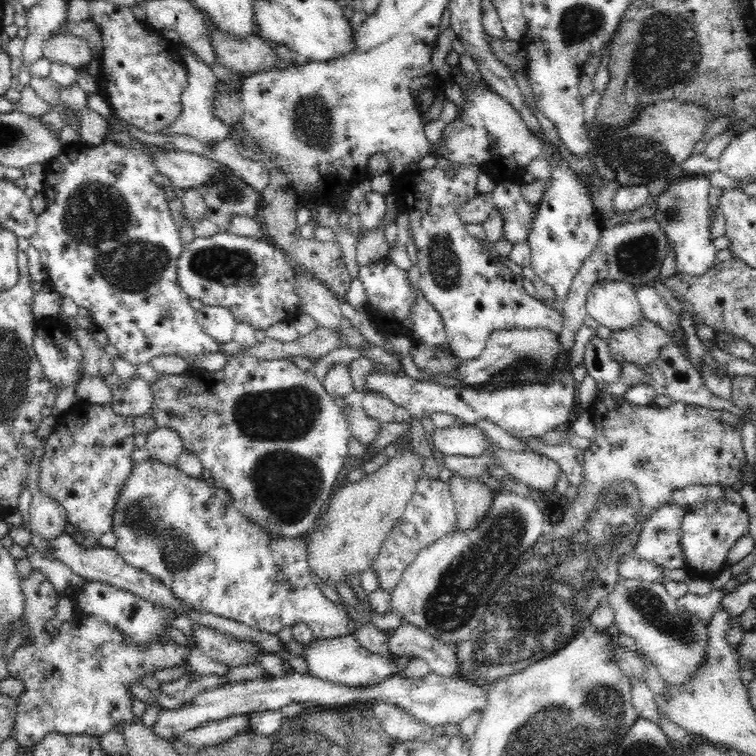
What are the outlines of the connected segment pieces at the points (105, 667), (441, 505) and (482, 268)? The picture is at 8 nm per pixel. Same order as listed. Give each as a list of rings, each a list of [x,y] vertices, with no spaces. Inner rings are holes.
[[[35,569],[30,572],[28,578],[21,578],[20,584],[25,596],[24,625],[27,625],[34,634],[32,644],[18,647],[6,662],[8,676],[22,680],[25,686],[25,691],[16,698],[16,718],[10,730],[10,737],[14,737],[20,747],[34,746],[51,732],[99,737],[108,731],[115,730],[120,723],[136,722],[134,713],[130,710],[134,698],[127,691],[129,684],[139,683],[138,679],[146,674],[153,676],[154,670],[172,668],[186,663],[189,655],[189,647],[186,645],[180,645],[169,639],[156,640],[141,648],[139,644],[130,640],[129,636],[108,626],[100,618],[84,614],[79,609],[74,611],[72,620],[65,621],[57,633],[50,636],[44,630],[44,626],[57,614],[56,605],[60,592],[54,590],[48,576]]]
[[[422,476],[416,482],[414,494],[406,505],[405,511],[395,522],[387,538],[384,539],[380,552],[371,565],[372,570],[379,576],[379,589],[390,593],[393,588],[396,588],[404,570],[416,560],[416,555],[419,554],[420,549],[426,548],[448,533],[453,533],[456,528],[456,505],[451,495],[449,482],[444,482],[439,478]]]
[[[436,155],[436,157],[437,162],[432,169],[412,169],[398,175],[393,182],[391,194],[396,196],[397,202],[402,206],[399,215],[407,218],[408,234],[413,236],[418,258],[417,266],[421,273],[418,286],[424,294],[424,299],[442,318],[448,350],[462,361],[476,360],[484,352],[487,339],[495,331],[503,329],[546,329],[559,336],[564,327],[563,316],[556,310],[552,310],[550,306],[545,306],[530,297],[523,288],[524,279],[514,275],[508,266],[493,259],[484,244],[479,243],[476,237],[466,231],[468,225],[458,215],[460,206],[464,206],[466,202],[479,195],[476,182],[481,173],[480,167],[458,165],[442,155]],[[449,166],[455,169],[455,177],[450,178],[446,175],[446,168]]]

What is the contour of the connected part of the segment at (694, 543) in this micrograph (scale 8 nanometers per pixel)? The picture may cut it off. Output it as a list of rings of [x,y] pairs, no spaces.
[[[704,500],[700,506],[686,507],[682,518],[682,540],[680,544],[685,557],[685,568],[689,578],[711,581],[726,566],[732,545],[748,535],[750,514],[743,505],[728,500]]]

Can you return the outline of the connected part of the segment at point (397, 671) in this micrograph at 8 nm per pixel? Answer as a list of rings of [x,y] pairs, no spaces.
[[[351,634],[326,640],[314,640],[304,647],[304,662],[309,674],[316,678],[348,687],[369,687],[392,675],[400,675],[407,667],[409,657],[398,655],[390,660],[366,650]]]

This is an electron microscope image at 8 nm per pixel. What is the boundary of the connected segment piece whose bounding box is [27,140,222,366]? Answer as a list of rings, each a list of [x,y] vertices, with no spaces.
[[[105,140],[100,146],[92,147],[86,144],[76,144],[64,146],[63,151],[54,160],[45,164],[46,176],[44,188],[42,190],[46,208],[44,212],[36,217],[36,232],[29,236],[29,246],[34,246],[40,254],[40,260],[44,265],[45,273],[48,275],[51,290],[58,292],[60,297],[68,297],[74,301],[77,307],[85,308],[91,313],[93,323],[104,330],[109,337],[109,342],[116,348],[118,355],[132,365],[149,364],[152,358],[158,356],[180,356],[187,357],[203,354],[221,352],[222,343],[214,341],[208,334],[202,331],[196,317],[196,311],[190,306],[188,296],[184,295],[180,284],[178,284],[177,260],[184,250],[180,240],[180,231],[172,219],[172,212],[168,209],[163,186],[157,185],[152,181],[152,175],[158,173],[151,161],[151,156],[158,150],[173,151],[174,149],[160,148],[159,146],[142,146],[142,148],[126,148],[118,146],[112,141]]]

